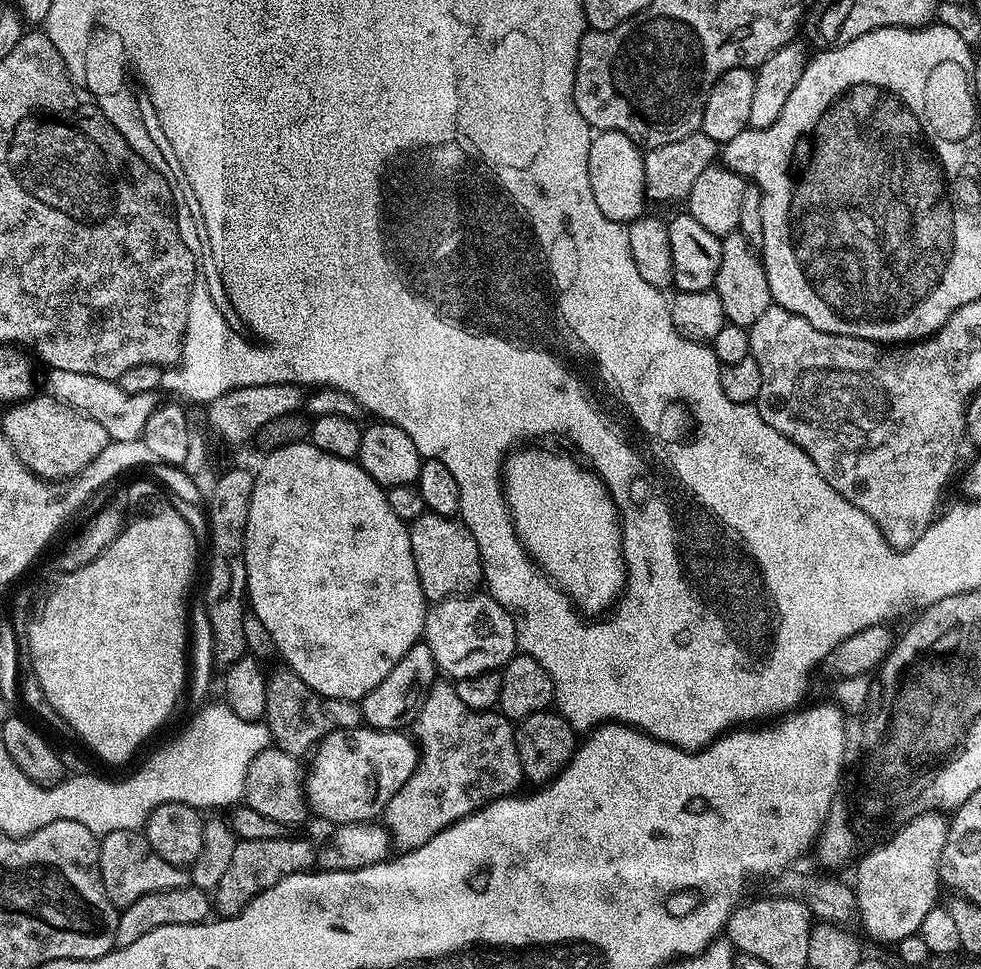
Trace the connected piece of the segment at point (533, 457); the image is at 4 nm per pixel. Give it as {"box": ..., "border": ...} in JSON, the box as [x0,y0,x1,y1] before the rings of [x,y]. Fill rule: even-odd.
{"box":[502,446,626,614],"border":[[[528,446],[525,452],[516,450],[509,455],[502,469],[502,495],[508,501],[508,509],[512,513],[512,524],[516,527],[516,535],[527,549],[529,556],[536,561],[545,576],[553,581],[557,588],[563,588],[564,592],[571,597],[573,604],[584,614],[604,614],[615,605],[619,595],[624,591],[626,573],[624,571],[624,557],[620,546],[620,513],[616,511],[616,503],[612,501],[612,495],[596,474],[587,467],[579,468],[568,456],[555,456],[552,452],[543,452],[540,448]]]}

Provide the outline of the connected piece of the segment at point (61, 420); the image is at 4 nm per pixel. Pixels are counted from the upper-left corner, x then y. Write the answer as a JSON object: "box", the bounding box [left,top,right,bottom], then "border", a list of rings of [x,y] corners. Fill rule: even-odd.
{"box":[2,394,110,482],"border":[[[36,394],[27,400],[13,403],[9,408],[12,409],[4,416],[2,431],[6,434],[10,446],[14,446],[14,454],[18,454],[21,462],[41,480],[67,482],[79,477],[84,468],[90,466],[90,462],[94,462],[94,458],[98,458],[98,454],[102,454],[102,450],[110,442],[106,430],[102,430],[102,426],[98,426],[94,418],[74,411],[50,395]]]}

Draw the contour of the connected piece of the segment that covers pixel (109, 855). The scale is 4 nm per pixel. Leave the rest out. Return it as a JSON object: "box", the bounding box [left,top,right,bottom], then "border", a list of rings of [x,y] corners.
{"box":[100,830,190,910],"border":[[[114,830],[100,840],[100,873],[102,886],[106,886],[106,898],[117,910],[129,908],[138,898],[162,890],[187,888],[190,884],[190,872],[187,867],[166,862],[150,846],[143,831]]]}

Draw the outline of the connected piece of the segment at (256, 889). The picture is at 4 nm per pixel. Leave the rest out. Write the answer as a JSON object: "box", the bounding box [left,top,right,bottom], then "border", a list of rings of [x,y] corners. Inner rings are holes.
{"box":[214,834,317,917],"border":[[[295,834],[282,838],[244,841],[237,839],[234,859],[222,877],[222,882],[214,890],[214,912],[217,917],[237,916],[258,894],[270,890],[282,878],[306,872],[317,867],[317,845],[308,840],[299,840]]]}

